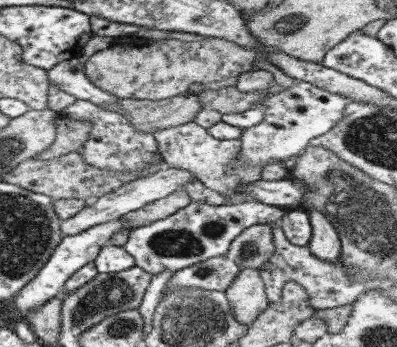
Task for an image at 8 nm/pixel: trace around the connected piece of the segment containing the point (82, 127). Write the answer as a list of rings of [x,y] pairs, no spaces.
[[[58,117],[56,122],[56,138],[46,149],[33,156],[40,160],[50,160],[65,154],[78,151],[87,141],[91,131],[88,122],[71,121],[68,117]]]

